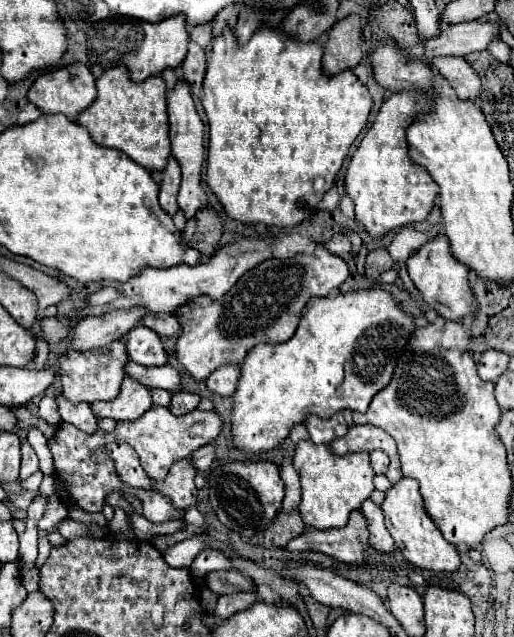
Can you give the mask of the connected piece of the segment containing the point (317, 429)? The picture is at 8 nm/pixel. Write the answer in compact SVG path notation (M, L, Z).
M335 413L329 419L309 415L307 421L305 421L305 427L307 427L309 435L311 435L311 441L317 443L317 445L331 443L337 437L345 437L345 431L349 431L349 427L347 427L347 423L343 419L343 413Z

